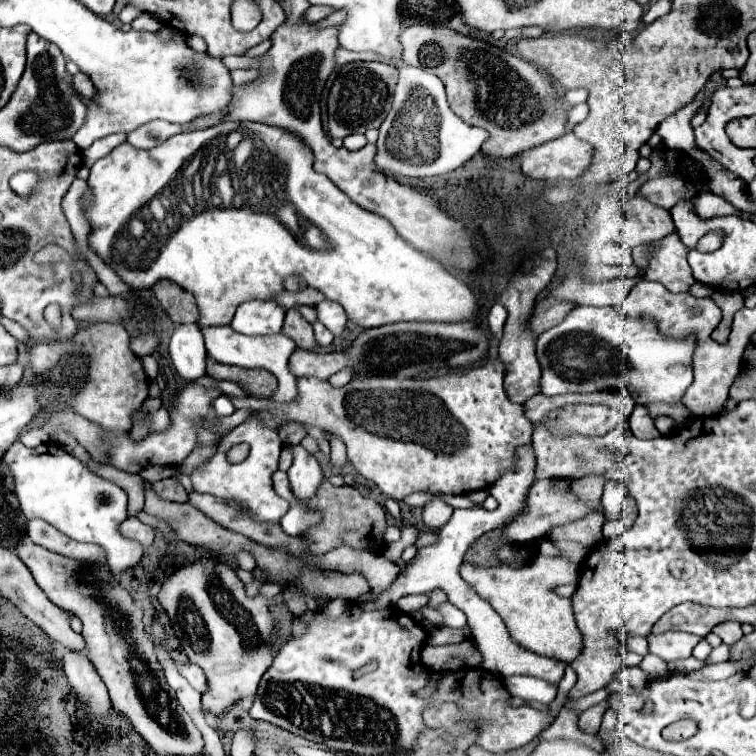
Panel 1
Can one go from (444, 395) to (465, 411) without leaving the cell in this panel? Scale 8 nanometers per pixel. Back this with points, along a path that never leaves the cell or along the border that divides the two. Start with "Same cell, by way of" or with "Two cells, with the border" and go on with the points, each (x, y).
Same cell, by way of (464, 411)

